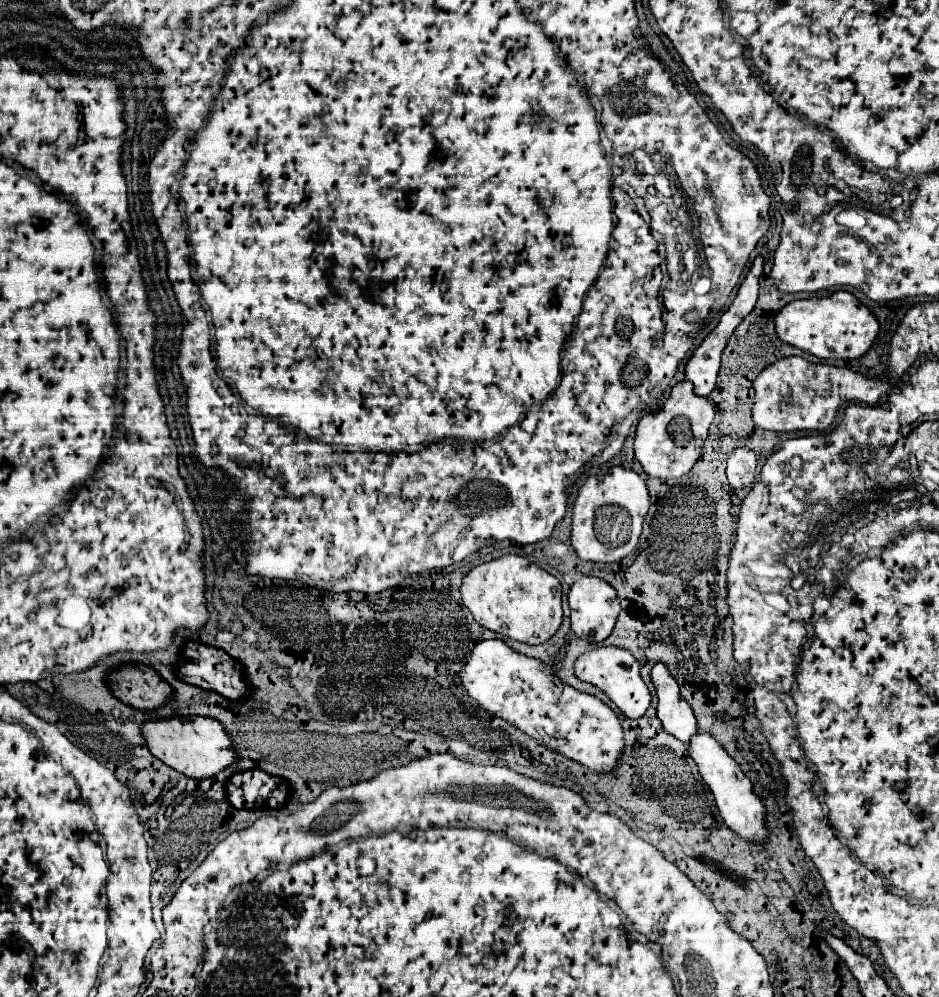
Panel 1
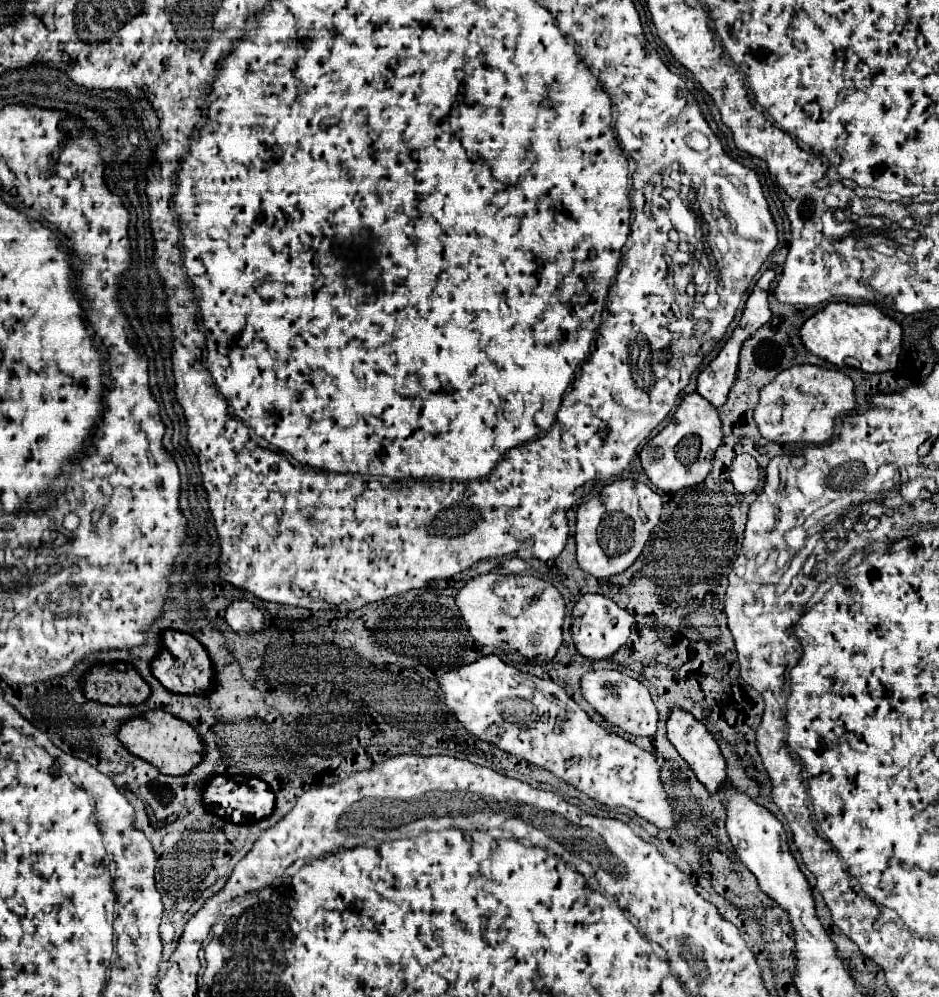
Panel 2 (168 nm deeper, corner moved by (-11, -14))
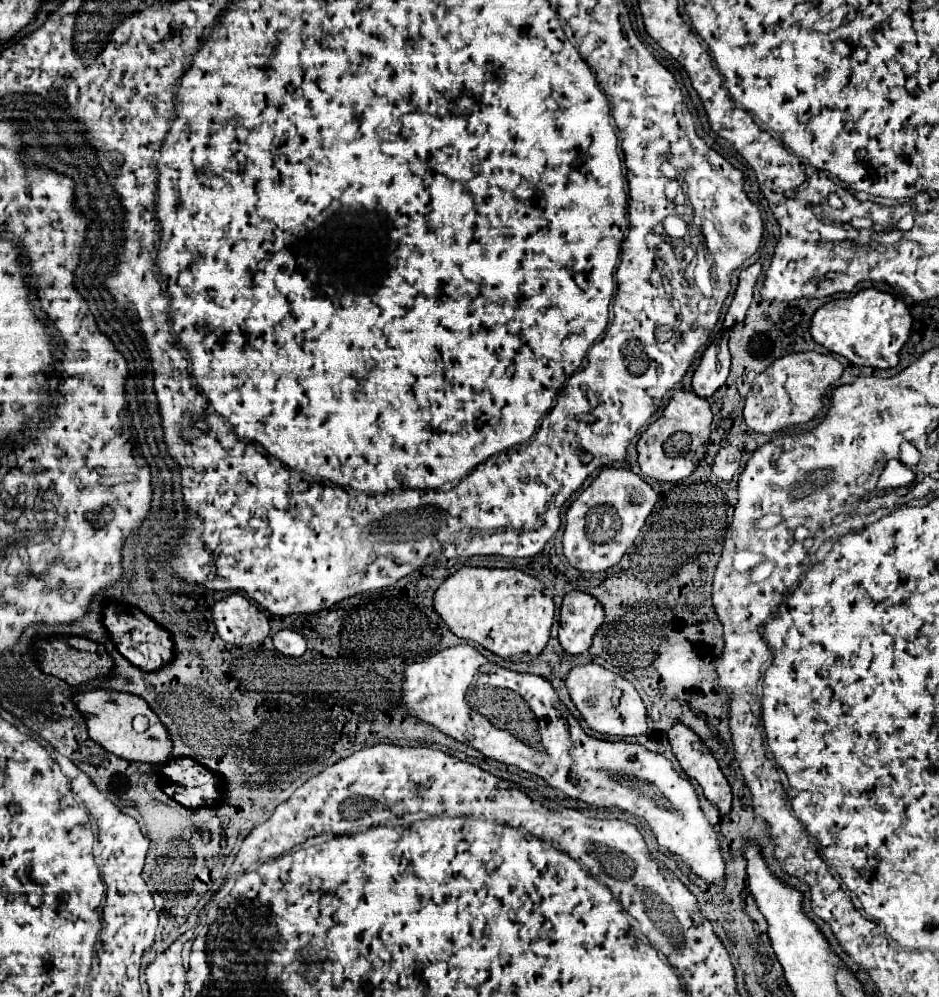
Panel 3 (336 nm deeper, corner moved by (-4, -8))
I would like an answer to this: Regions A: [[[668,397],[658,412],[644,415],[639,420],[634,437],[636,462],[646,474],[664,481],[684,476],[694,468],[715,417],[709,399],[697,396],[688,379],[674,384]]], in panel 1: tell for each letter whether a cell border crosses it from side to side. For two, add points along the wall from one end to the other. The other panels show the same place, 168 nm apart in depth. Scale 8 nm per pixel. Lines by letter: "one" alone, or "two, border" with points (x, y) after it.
A: one

